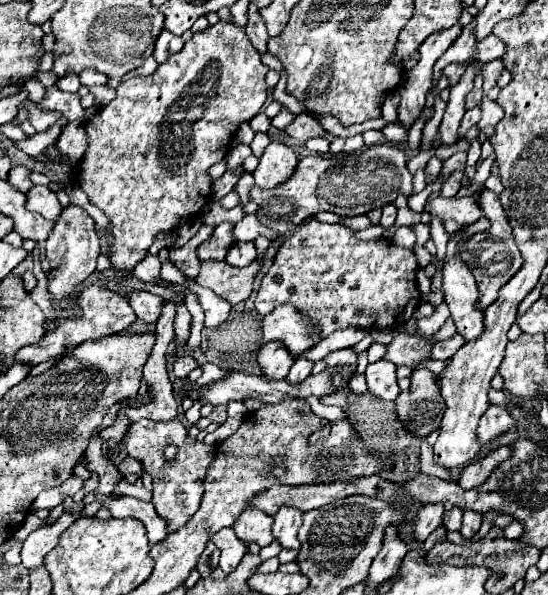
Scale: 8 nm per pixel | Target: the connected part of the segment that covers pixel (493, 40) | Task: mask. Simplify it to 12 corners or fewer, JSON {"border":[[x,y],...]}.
{"border":[[496,35],[480,41],[478,61],[498,59],[506,53],[506,43]]}

